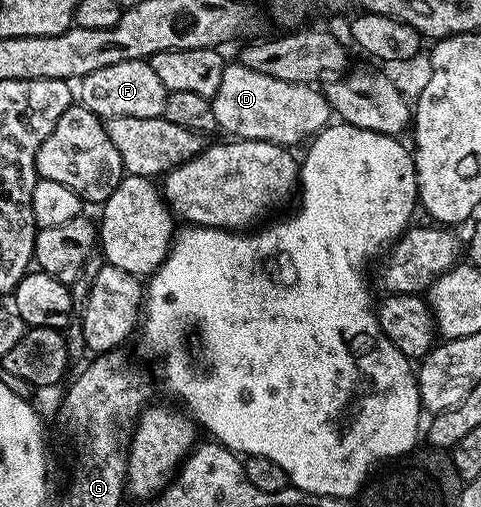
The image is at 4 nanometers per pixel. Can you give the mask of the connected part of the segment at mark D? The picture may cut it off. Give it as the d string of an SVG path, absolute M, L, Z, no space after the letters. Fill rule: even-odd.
M239 63L225 64L222 83L212 96L212 110L217 130L228 132L232 139L266 140L272 144L295 147L299 141L307 142L322 129L328 128L334 114L330 103L319 88L311 84L287 82L273 76L262 75Z

